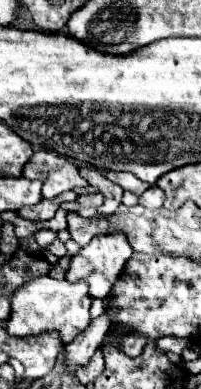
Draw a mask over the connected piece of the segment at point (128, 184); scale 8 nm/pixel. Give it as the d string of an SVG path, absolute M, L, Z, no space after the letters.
M116 172L116 180L114 180L114 184L122 186L124 190L134 192L136 196L140 196L140 194L150 186L148 182L142 182L142 180L138 180L134 174L128 174L128 172Z

